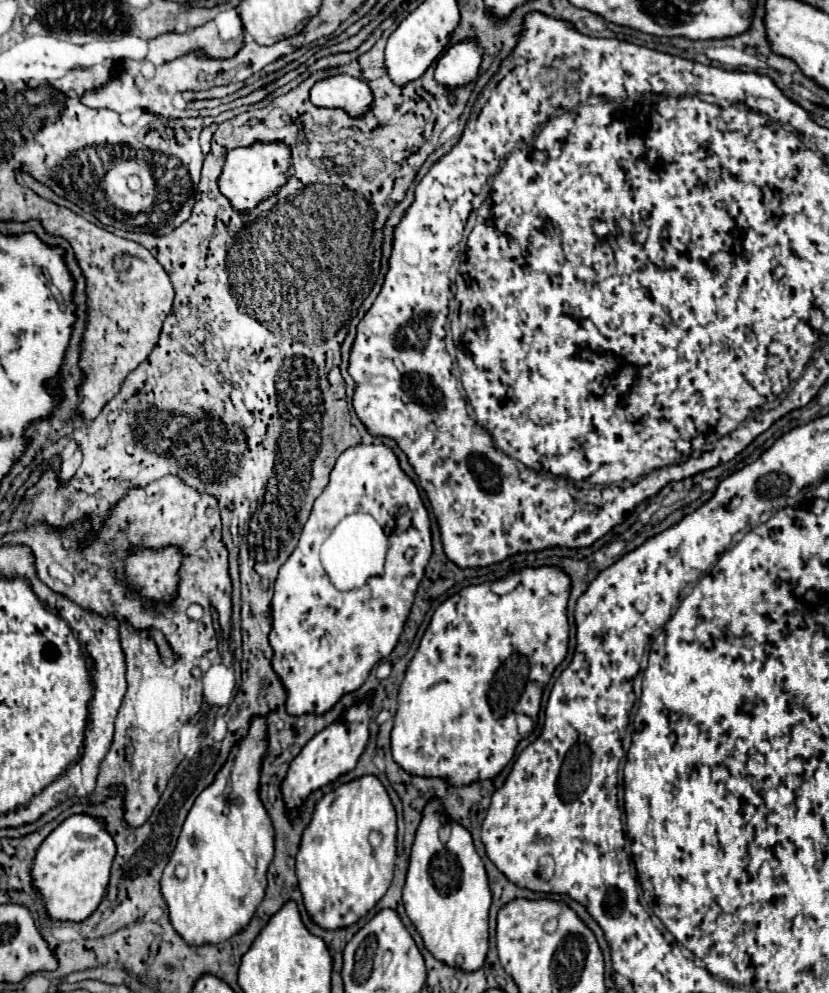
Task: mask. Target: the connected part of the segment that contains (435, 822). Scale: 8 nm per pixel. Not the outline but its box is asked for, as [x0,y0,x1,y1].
[402,799,492,971]

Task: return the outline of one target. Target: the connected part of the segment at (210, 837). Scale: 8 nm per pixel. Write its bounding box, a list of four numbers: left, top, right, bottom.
[160,717,274,943]

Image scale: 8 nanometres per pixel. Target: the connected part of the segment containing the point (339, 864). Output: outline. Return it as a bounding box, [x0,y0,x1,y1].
[296,775,396,931]

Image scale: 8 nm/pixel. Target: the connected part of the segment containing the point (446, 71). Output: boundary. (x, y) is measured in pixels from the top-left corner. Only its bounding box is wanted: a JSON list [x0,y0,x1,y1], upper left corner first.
[436,41,482,87]

